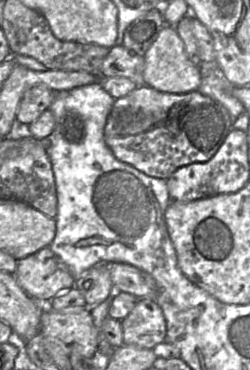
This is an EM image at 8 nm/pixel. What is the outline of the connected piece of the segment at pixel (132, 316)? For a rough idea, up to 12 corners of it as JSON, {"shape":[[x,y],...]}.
{"shape":[[138,299],[121,321],[123,344],[153,349],[166,320],[154,299]]}

